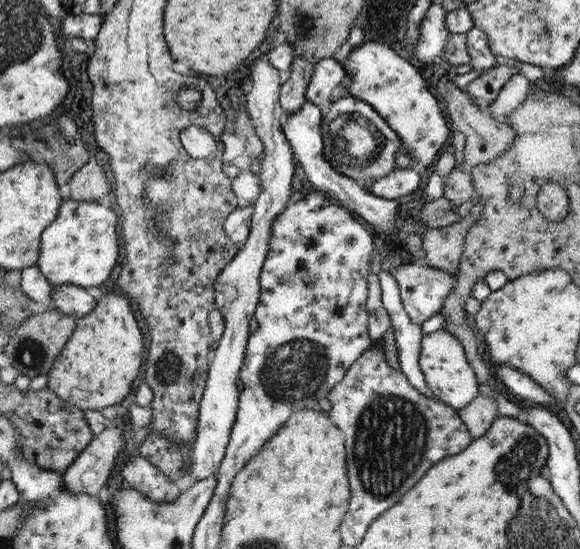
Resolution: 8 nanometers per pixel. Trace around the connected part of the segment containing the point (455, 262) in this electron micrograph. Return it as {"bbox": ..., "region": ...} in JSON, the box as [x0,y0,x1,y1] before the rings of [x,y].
{"bbox":[421,225,465,276],"region":[[[454,225],[439,228],[424,228],[421,232],[425,265],[458,276],[461,255],[465,248],[464,229]]]}

